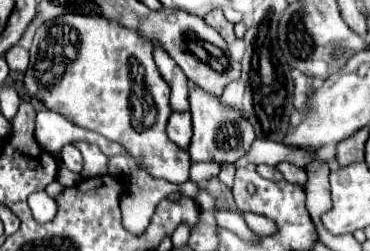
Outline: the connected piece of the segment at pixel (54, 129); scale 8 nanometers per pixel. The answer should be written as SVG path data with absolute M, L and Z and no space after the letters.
M42 109L36 115L36 127L38 127L38 143L44 149L60 149L72 141L88 141L88 143L96 143L104 155L112 157L112 155L124 155L128 157L132 163L138 163L136 159L132 159L118 143L112 143L108 139L104 139L102 135L88 131L88 129L80 129L76 127L72 121L68 121L64 115L54 113L50 109Z

